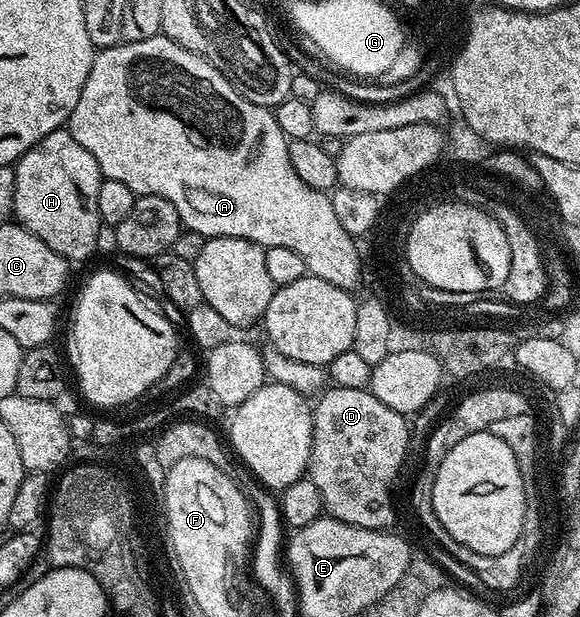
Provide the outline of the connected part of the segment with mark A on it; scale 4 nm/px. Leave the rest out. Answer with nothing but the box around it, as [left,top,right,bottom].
[66,33,362,292]

